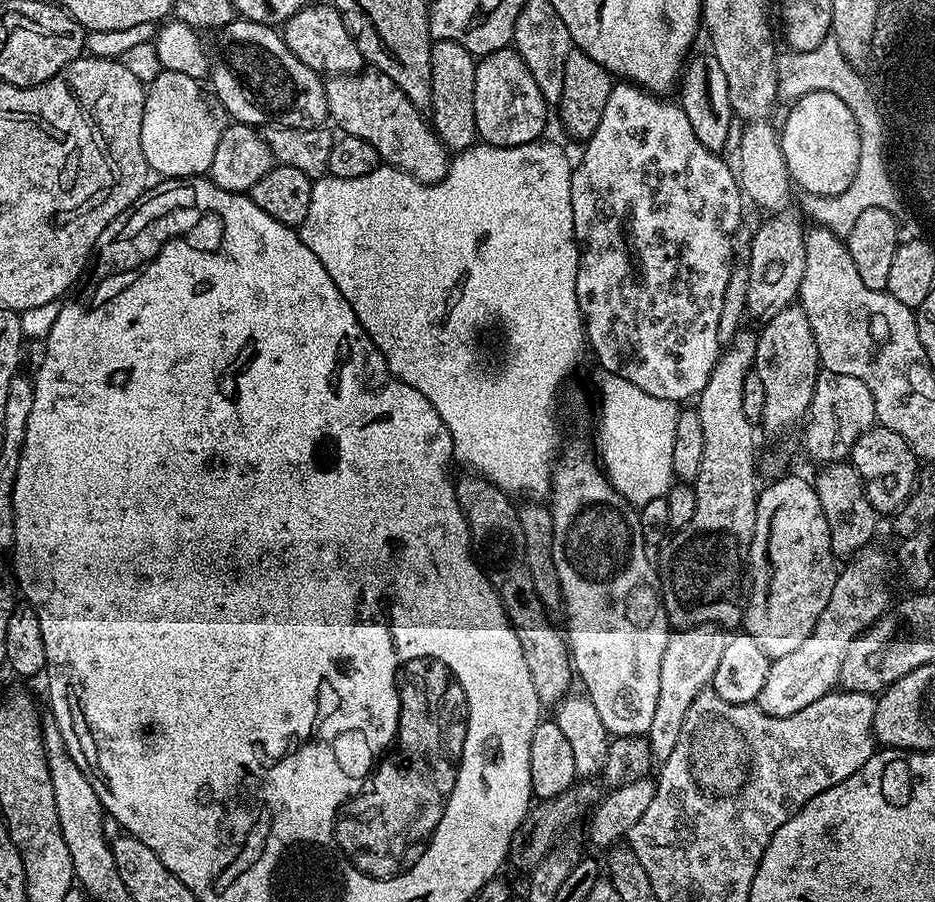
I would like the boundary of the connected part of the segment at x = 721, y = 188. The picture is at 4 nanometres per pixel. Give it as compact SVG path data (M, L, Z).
M631 82L613 83L610 98L606 98L606 110L602 110L602 118L598 118L598 130L583 145L584 157L572 170L570 182L570 202L572 203L572 227L576 229L576 239L580 246L580 265L577 274L577 298L581 314L584 315L584 331L590 352L605 369L605 373L626 378L626 382L634 382L638 390L646 390L646 394L654 394L654 398L662 398L673 402L699 397L700 391L710 382L710 374L714 370L716 360L722 351L718 338L718 317L722 314L722 298L726 298L726 284L730 282L730 274L734 263L734 241L740 229L740 181L737 173L728 169L723 155L706 150L702 142L698 142L698 134L694 134L694 126L690 126L690 118L686 118L679 103L672 104L663 95L648 92L640 85Z

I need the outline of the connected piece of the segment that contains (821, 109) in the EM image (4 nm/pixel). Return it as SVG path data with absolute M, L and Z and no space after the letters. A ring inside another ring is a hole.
M816 92L802 96L790 108L790 118L784 128L779 129L780 145L784 161L788 167L788 174L793 185L801 188L801 193L809 196L837 196L854 182L854 170L858 166L860 157L860 127L856 124L856 116L852 106L842 102L841 98L832 93Z

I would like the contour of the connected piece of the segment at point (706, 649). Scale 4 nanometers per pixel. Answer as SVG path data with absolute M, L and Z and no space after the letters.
M715 624L677 629L669 635L662 658L657 709L654 710L653 721L646 737L655 763L664 763L674 750L674 745L681 734L682 722L685 721L686 710L690 708L694 698L711 685L727 639L725 631Z

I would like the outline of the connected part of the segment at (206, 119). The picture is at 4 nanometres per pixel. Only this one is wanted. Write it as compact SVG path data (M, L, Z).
M165 69L149 83L144 97L141 151L155 175L188 179L208 172L215 147L227 128L228 115L219 102L208 102L200 85L197 79Z

